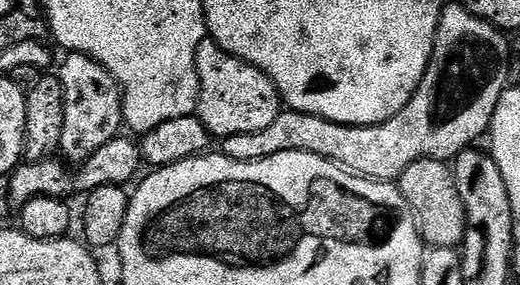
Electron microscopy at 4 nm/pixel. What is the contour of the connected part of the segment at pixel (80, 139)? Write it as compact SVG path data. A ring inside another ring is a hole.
M69 53L66 61L62 63L59 76L65 102L63 103L63 139L59 150L60 156L66 162L80 167L99 151L99 147L107 147L122 132L123 118L121 115L121 89L117 81L109 74L107 67L103 67L93 57L86 53Z

